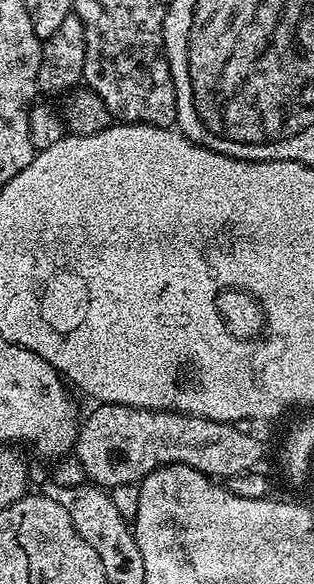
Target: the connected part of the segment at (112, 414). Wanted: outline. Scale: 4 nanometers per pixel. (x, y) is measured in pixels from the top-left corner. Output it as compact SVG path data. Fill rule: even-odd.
M102 403L93 406L92 416L83 420L80 434L76 436L76 446L74 448L75 458L80 460L80 464L84 467L87 478L91 480L95 486L101 489L113 489L118 486L130 486L139 484L151 471L155 471L158 467L164 467L167 463L181 463L182 465L190 465L194 469L198 469L204 475L210 475L217 481L227 481L234 478L235 475L245 475L248 471L257 470L261 466L260 462L264 459L264 443L260 439L255 439L248 431L243 431L243 426L235 423L219 423L213 419L199 419L196 415L185 415L179 411L147 411L141 407L127 407L126 405L118 405L117 403Z

